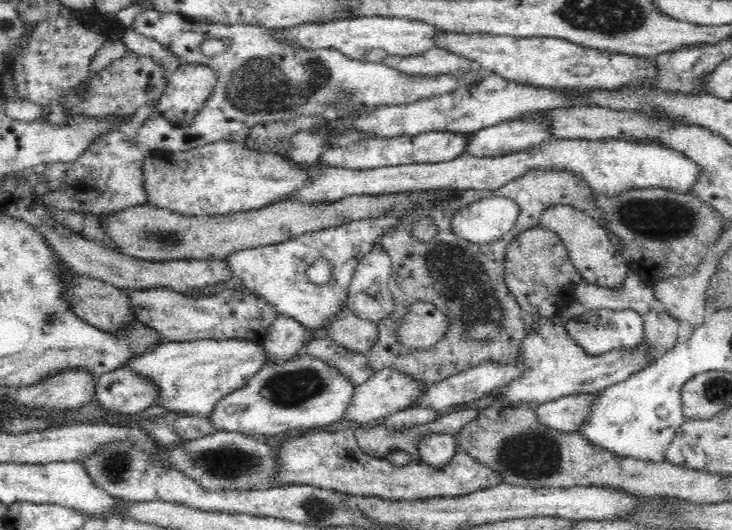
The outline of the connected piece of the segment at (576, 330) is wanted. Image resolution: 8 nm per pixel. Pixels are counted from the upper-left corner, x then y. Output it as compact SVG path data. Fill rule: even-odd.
M598 308L569 319L565 328L567 336L570 336L577 346L580 346L587 355L596 356L615 349L636 349L644 340L645 326L643 316L637 311Z

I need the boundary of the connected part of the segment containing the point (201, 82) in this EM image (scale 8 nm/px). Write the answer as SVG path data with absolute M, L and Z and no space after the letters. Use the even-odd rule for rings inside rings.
M185 64L168 74L167 77L166 87L159 97L155 113L161 113L166 120L178 121L182 125L192 124L192 120L196 118L196 112L200 110L204 101L208 100L215 88L216 71L205 64Z

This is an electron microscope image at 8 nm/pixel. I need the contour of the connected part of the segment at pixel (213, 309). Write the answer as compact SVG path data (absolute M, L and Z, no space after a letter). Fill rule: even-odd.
M170 287L121 289L127 296L136 320L154 328L165 341L250 339L263 341L279 313L264 298L245 290L224 290L208 298L190 298Z

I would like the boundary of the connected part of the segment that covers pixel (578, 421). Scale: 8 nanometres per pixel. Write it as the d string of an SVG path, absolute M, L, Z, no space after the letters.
M580 392L570 396L561 396L548 403L542 403L536 409L540 423L562 432L577 431L594 414L594 406L599 399L599 392Z

